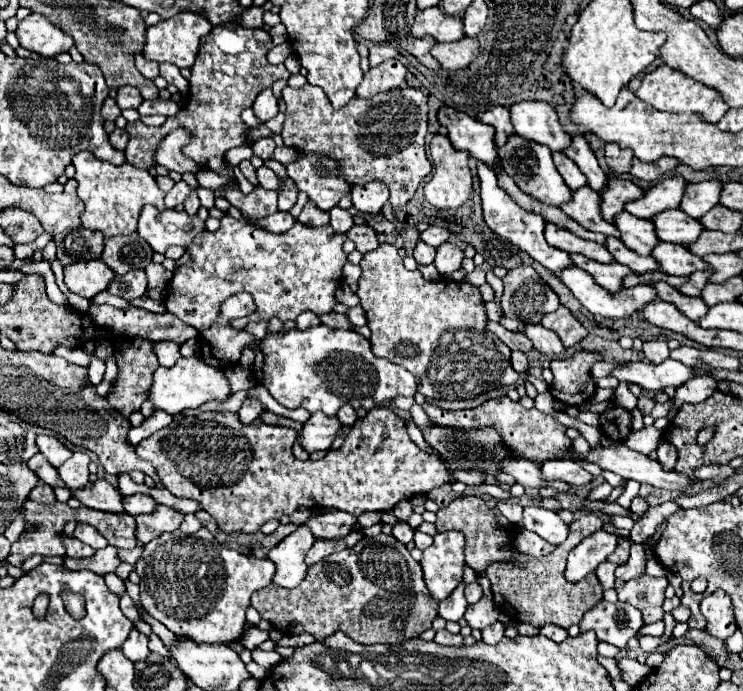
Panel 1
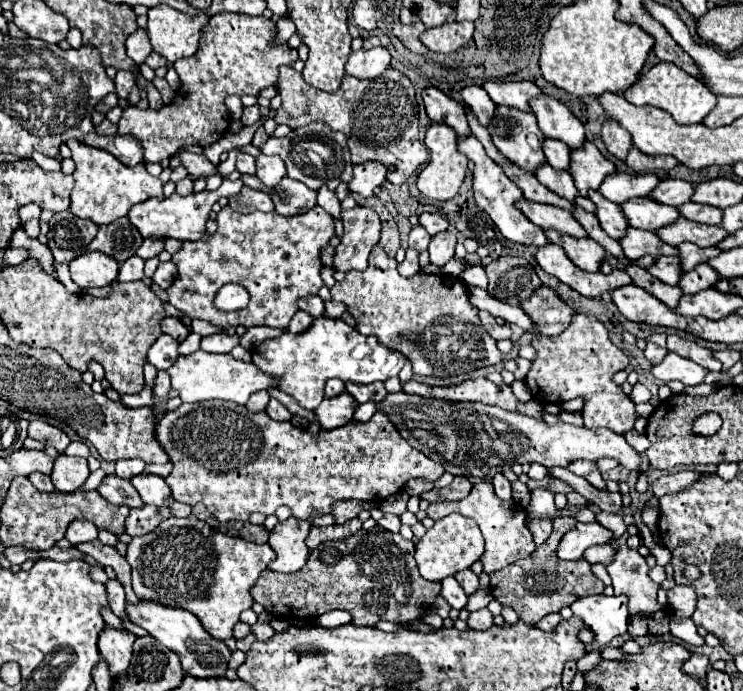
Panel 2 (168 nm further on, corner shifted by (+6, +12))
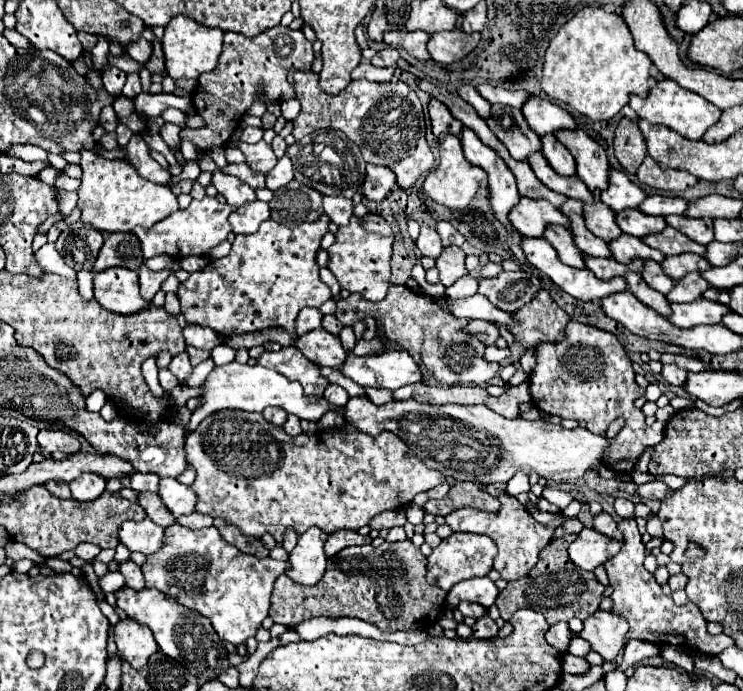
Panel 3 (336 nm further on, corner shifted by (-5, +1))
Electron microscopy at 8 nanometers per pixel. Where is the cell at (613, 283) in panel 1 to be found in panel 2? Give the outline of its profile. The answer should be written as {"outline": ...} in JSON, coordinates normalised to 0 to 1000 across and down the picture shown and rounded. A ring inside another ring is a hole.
{"outline":[[[738,333],[735,342],[738,342],[740,350],[754,353],[759,359],[759,365],[764,368],[764,373],[778,388],[786,388],[789,394],[805,394],[808,391],[808,379],[810,379],[810,373],[813,373],[816,365],[799,347],[773,344],[773,342],[764,342],[764,339],[746,336],[746,333]]]}

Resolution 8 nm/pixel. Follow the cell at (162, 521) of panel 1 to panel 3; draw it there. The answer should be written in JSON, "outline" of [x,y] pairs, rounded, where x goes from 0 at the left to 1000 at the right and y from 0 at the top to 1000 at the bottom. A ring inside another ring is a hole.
{"outline":[[[198,748],[192,754],[168,754],[160,766],[163,786],[171,789],[174,797],[190,797],[195,803],[214,797],[219,792],[219,771],[222,766],[201,754]]]}

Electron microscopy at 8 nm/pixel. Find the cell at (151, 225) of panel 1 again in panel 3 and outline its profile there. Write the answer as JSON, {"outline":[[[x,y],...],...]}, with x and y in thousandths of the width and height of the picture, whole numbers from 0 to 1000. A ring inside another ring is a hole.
{"outline":[[[276,285],[271,291],[257,291],[252,302],[241,302],[233,311],[217,317],[206,329],[182,329],[182,337],[192,357],[192,372],[209,372],[209,369],[230,369],[236,375],[252,372],[252,369],[279,369],[281,360],[295,355],[306,346],[311,337],[308,311],[316,305],[308,294],[295,294],[289,285]]]}

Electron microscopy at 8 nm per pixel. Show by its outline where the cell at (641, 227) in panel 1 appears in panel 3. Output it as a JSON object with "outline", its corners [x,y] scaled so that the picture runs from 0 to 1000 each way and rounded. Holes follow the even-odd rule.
{"outline":[[[801,276],[798,285],[801,285],[801,294],[785,300],[785,314],[787,314],[790,331],[793,331],[798,340],[809,343],[812,349],[822,352],[822,349],[828,349],[838,334],[833,334],[833,326],[828,323],[828,308],[806,288],[806,276]]]}

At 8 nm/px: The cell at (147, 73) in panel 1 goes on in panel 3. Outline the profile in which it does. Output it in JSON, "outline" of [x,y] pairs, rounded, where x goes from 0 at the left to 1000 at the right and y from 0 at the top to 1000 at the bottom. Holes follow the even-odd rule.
{"outline":[[[184,56],[176,62],[176,68],[171,68],[171,80],[187,91],[198,91],[206,80],[206,65],[198,56]]]}

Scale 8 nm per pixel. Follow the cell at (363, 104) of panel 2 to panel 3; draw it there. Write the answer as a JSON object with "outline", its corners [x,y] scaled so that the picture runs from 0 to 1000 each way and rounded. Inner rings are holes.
{"outline":[[[400,103],[397,140],[405,149],[402,166],[394,172],[397,201],[408,201],[427,187],[456,187],[483,210],[494,236],[518,239],[534,253],[540,274],[553,274],[567,256],[585,245],[585,227],[572,201],[572,169],[561,135],[542,117],[499,120],[491,114],[472,117],[456,137],[440,137],[427,126],[421,103]]]}

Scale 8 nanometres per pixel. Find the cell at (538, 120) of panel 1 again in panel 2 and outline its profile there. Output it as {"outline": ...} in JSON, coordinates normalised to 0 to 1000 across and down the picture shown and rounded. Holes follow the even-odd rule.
{"outline":[[[651,119],[649,127],[657,133],[657,139],[659,139],[668,151],[684,151],[684,153],[689,153],[689,156],[705,156],[708,162],[713,162],[711,145],[713,145],[716,139],[727,139],[727,136],[729,136],[729,130],[727,130],[721,122],[716,122],[716,119]]]}

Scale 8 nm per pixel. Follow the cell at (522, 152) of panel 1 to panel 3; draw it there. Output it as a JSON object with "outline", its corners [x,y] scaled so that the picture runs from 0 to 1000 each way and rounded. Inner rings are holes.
{"outline":[[[664,152],[661,169],[655,172],[658,187],[669,195],[669,201],[685,216],[693,233],[707,233],[709,224],[728,221],[728,198],[709,184],[704,164],[690,155]]]}

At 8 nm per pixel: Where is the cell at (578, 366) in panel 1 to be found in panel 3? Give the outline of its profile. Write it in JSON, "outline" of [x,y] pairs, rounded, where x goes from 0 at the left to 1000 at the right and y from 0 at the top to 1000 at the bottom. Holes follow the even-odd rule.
{"outline":[[[766,465],[760,493],[728,496],[728,499],[723,499],[720,511],[723,511],[723,531],[715,537],[712,557],[715,557],[715,577],[717,577],[723,592],[728,592],[731,598],[739,598],[739,601],[752,601],[758,606],[787,606],[790,621],[795,627],[803,627],[803,630],[814,630],[822,609],[828,609],[833,603],[841,606],[838,621],[822,635],[822,653],[814,658],[814,664],[817,664],[814,676],[820,676],[822,682],[830,682],[830,685],[844,685],[855,676],[860,656],[871,644],[884,644],[892,635],[895,615],[882,609],[879,615],[871,618],[865,595],[857,592],[852,583],[857,575],[868,572],[868,563],[855,554],[852,525],[825,482],[795,473],[795,470],[785,470],[777,465]]]}

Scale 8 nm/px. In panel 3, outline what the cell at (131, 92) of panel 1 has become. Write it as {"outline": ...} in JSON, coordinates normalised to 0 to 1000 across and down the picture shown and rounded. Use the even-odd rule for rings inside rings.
{"outline":[[[179,106],[179,109],[171,109],[171,120],[166,126],[166,137],[171,137],[174,143],[184,140],[190,135],[190,117],[187,117],[187,109]]]}

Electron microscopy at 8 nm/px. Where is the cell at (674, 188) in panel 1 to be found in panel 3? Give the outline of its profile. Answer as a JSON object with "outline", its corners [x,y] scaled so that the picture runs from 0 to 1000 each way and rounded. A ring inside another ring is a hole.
{"outline":[[[822,245],[820,247],[820,271],[809,279],[809,291],[825,305],[855,302],[865,294],[871,279],[857,271],[841,250]]]}

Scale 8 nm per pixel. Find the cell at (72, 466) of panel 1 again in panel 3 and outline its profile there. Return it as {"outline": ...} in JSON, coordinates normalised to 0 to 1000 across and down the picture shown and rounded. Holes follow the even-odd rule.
{"outline":[[[112,685],[106,693],[98,693],[93,699],[96,716],[101,725],[128,725],[139,711],[141,711],[141,693],[128,685]]]}

